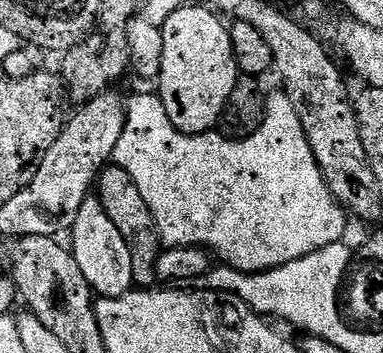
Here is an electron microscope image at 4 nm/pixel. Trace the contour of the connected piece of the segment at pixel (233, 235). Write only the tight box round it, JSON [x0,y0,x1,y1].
[112,90,349,272]

